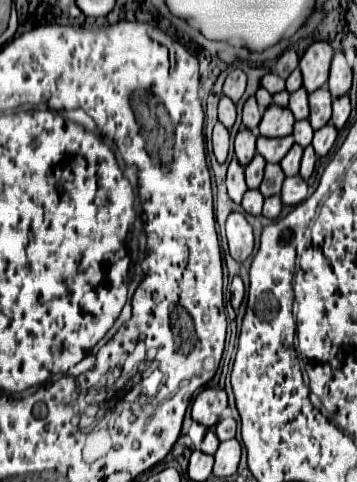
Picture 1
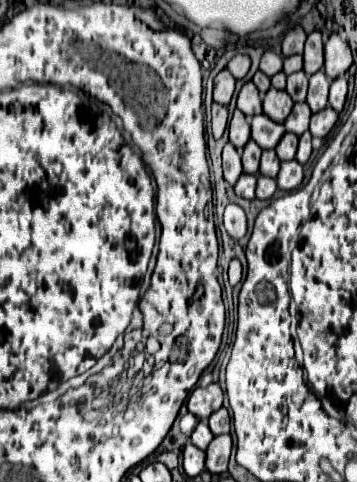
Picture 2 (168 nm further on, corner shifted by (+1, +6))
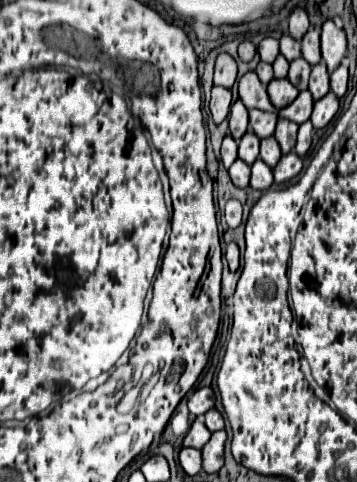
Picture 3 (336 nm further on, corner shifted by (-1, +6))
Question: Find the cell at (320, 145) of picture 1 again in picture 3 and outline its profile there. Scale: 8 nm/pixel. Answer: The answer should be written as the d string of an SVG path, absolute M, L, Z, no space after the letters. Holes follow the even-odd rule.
M330 90L324 98L314 102L314 112L310 116L310 122L314 124L314 128L324 128L334 118L336 112L338 112L338 98Z

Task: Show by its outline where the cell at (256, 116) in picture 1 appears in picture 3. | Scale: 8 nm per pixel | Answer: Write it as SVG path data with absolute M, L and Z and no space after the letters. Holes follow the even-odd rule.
M246 72L240 80L238 80L238 96L244 102L244 106L248 110L258 108L258 110L266 110L266 112L278 112L274 108L274 104L268 98L266 86L258 80L256 72Z

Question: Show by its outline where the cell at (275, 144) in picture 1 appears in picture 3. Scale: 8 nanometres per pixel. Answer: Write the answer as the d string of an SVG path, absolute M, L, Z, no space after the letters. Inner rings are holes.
M250 110L250 128L258 138L268 138L274 134L278 114L262 112L262 110Z

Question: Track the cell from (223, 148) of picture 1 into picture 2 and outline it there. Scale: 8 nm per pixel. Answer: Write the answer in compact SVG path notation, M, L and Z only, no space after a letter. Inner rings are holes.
M214 104L212 106L212 136L214 136L214 140L222 138L226 124L228 124L228 108Z

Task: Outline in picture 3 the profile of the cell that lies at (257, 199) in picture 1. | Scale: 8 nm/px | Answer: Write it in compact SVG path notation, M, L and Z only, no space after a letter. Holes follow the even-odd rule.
M240 158L230 166L230 178L238 188L246 188L248 180L250 180L250 166L246 162L242 162Z

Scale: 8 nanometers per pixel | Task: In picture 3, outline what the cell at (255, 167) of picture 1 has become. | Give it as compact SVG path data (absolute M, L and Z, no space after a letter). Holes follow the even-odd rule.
M248 128L248 132L244 134L244 138L240 138L240 146L238 146L238 158L244 160L248 166L254 164L254 160L258 158L258 136Z

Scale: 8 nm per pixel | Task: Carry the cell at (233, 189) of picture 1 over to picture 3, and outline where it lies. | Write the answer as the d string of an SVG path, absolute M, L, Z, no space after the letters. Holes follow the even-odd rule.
M230 132L224 136L224 142L222 142L222 162L224 166L228 168L234 160L238 158L238 144L234 142L234 138L230 136Z

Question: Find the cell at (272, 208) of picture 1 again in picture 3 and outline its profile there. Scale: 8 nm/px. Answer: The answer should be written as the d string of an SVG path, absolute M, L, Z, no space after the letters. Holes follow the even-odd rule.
M258 158L252 166L252 176L250 176L250 186L254 188L254 190L268 190L270 186L272 186L272 182L274 182L274 178L272 178L272 170Z

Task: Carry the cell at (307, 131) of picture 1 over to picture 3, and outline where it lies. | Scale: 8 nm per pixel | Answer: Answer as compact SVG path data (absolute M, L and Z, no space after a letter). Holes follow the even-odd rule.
M304 90L304 92L298 94L298 98L296 98L292 104L288 104L286 108L282 108L278 114L280 114L282 118L288 118L288 120L296 122L296 124L302 124L302 122L310 120L312 108L314 108L312 94L310 94L308 90Z

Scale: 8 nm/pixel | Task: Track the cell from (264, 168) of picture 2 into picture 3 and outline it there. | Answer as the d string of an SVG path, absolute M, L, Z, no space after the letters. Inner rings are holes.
M268 136L268 138L260 140L260 158L262 158L270 168L274 168L274 166L278 164L280 156L282 156L282 154L280 154L280 144L276 142L274 136Z

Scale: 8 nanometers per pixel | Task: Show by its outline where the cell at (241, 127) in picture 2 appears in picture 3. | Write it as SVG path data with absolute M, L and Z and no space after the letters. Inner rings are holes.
M240 98L230 106L230 120L228 120L228 124L230 124L232 138L238 142L244 136L246 128L248 128L248 110L244 108Z

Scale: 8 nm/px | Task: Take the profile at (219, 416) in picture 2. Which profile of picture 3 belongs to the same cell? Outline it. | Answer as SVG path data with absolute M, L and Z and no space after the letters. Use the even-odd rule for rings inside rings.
M208 410L206 414L204 414L204 424L206 424L206 428L210 430L210 432L216 432L216 430L224 430L224 418L222 418L222 414L218 412L218 410Z

